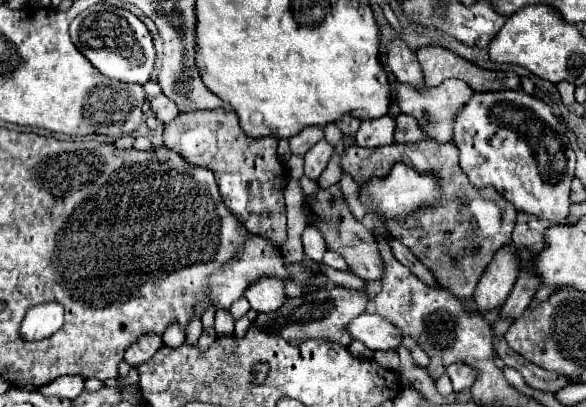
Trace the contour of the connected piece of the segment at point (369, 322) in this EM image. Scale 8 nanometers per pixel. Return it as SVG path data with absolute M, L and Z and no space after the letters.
M363 313L355 317L345 331L349 331L353 339L361 341L365 347L373 351L395 349L397 345L401 345L401 339L403 339L397 327L393 327L389 321L381 319L379 315L371 315L371 313Z

